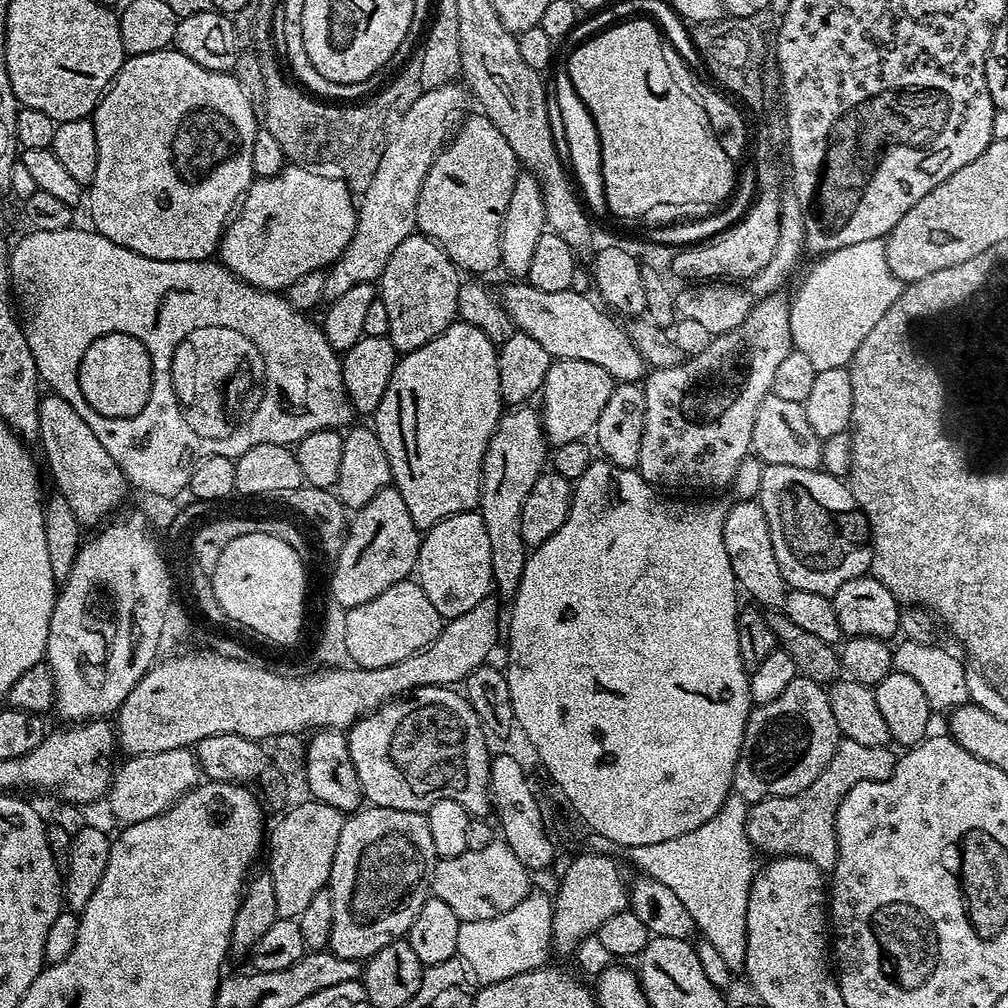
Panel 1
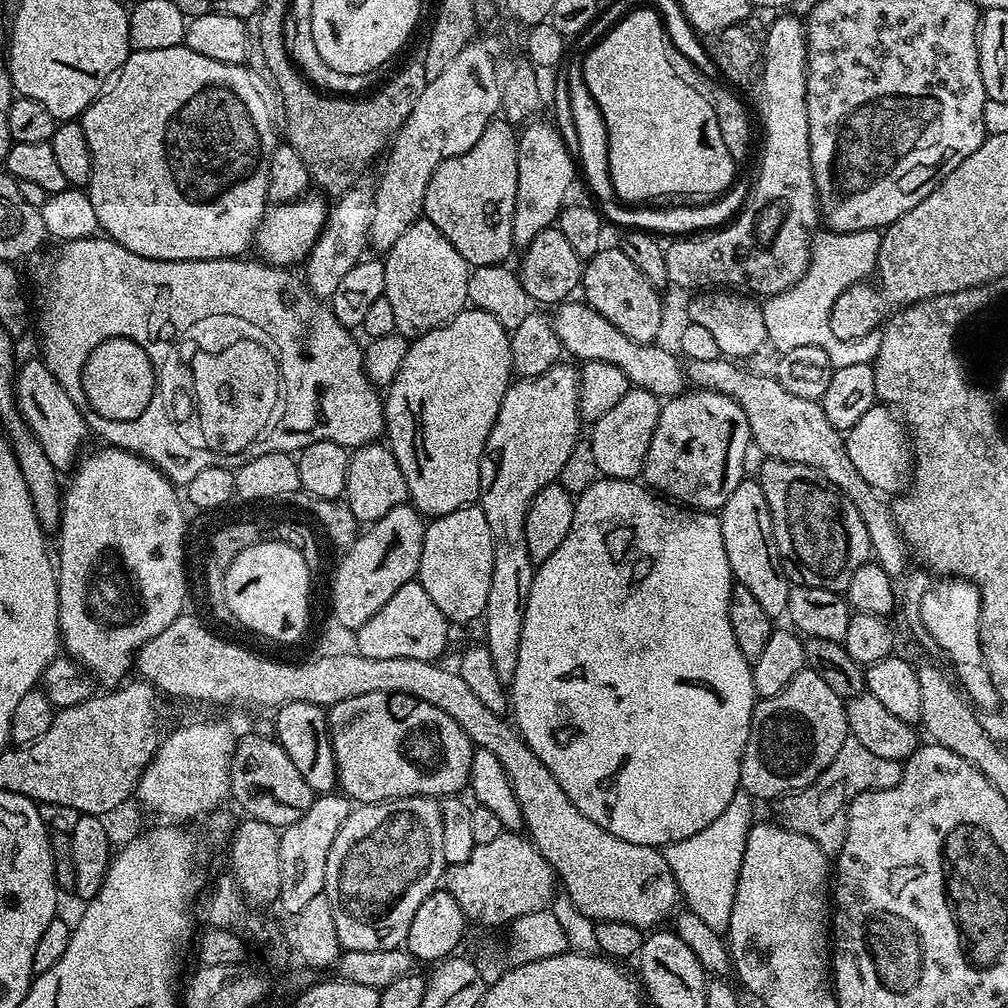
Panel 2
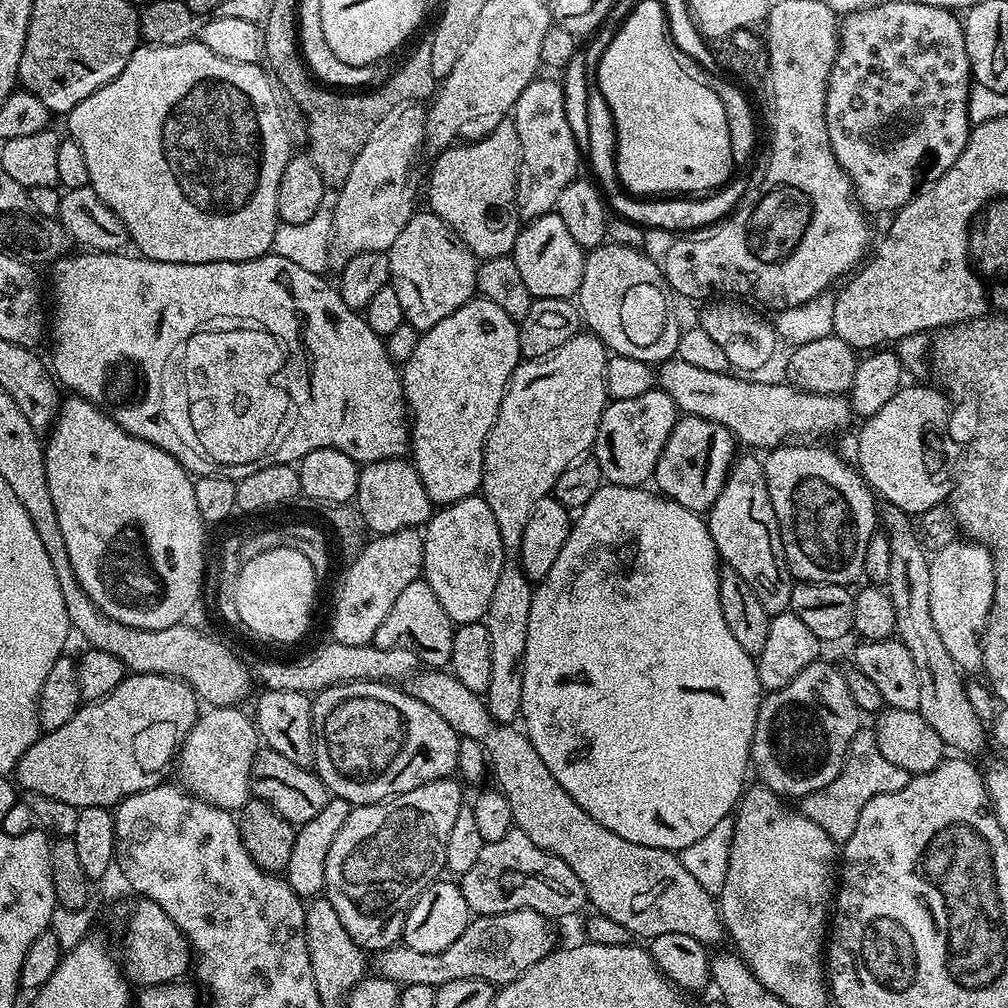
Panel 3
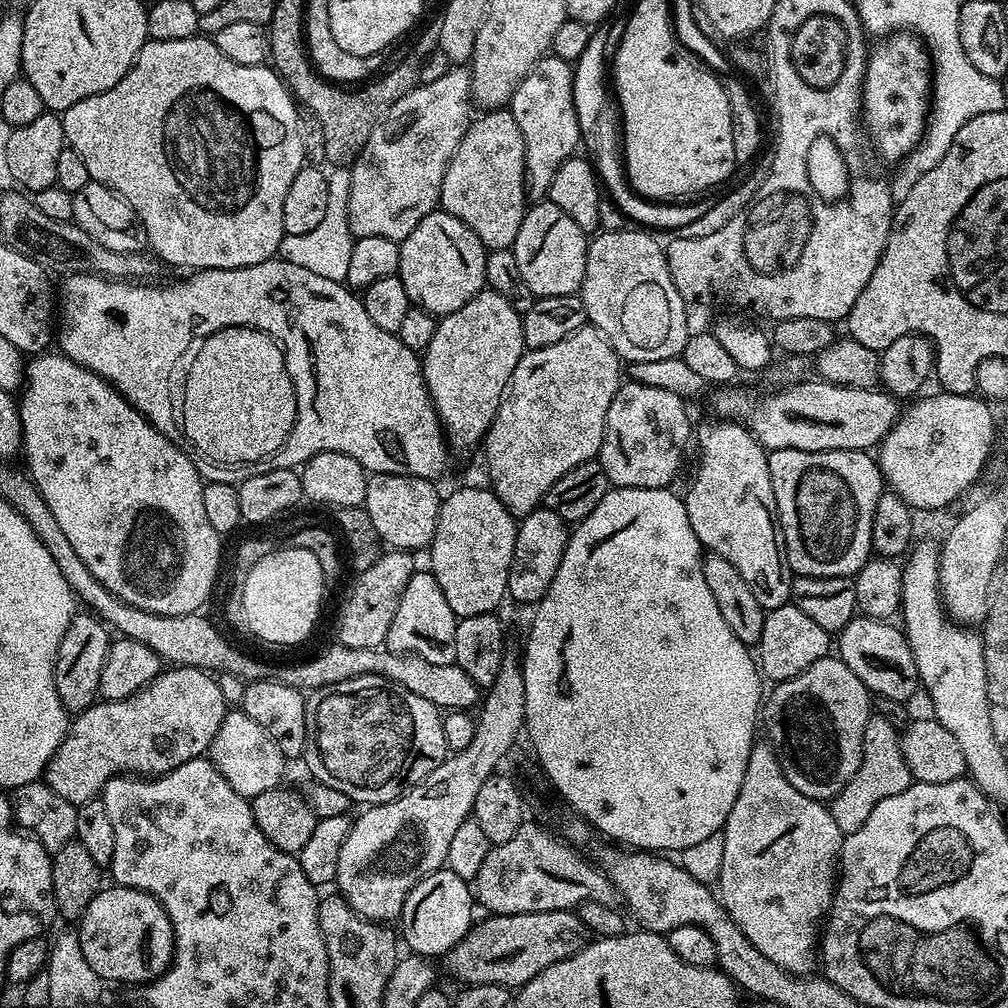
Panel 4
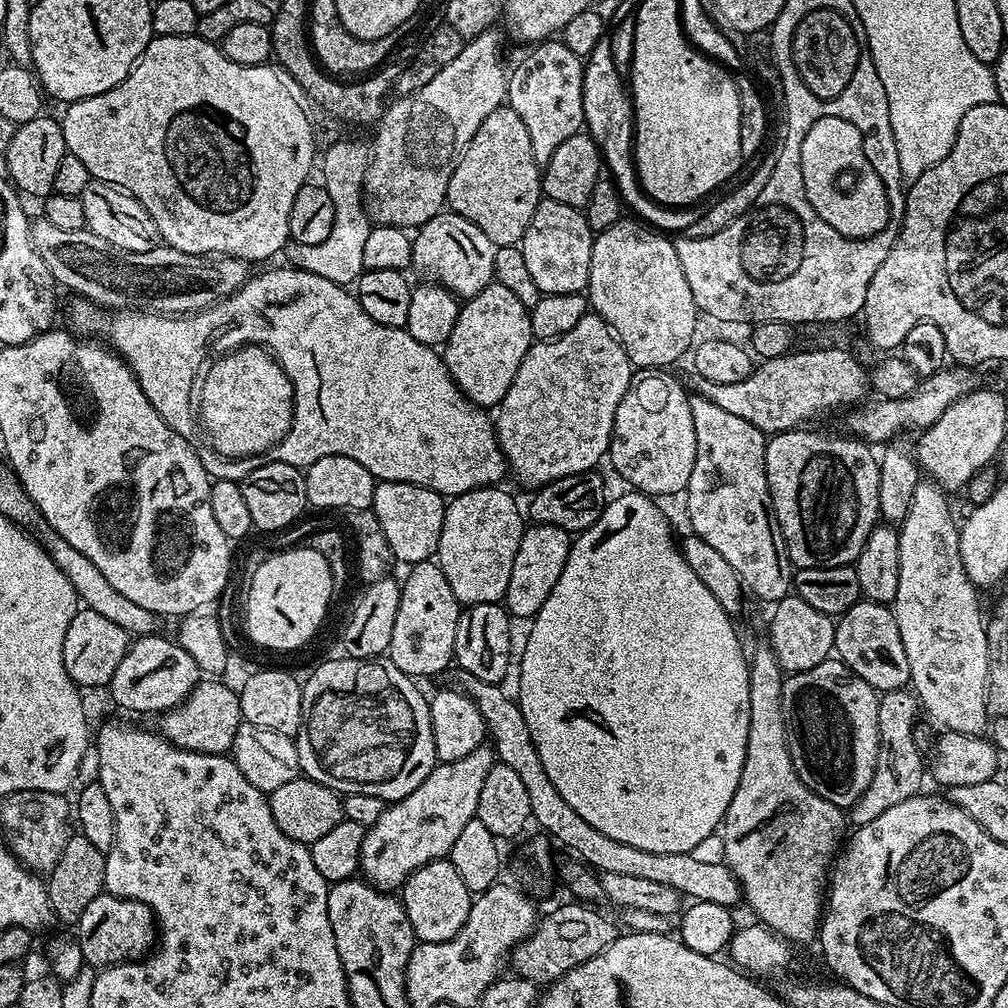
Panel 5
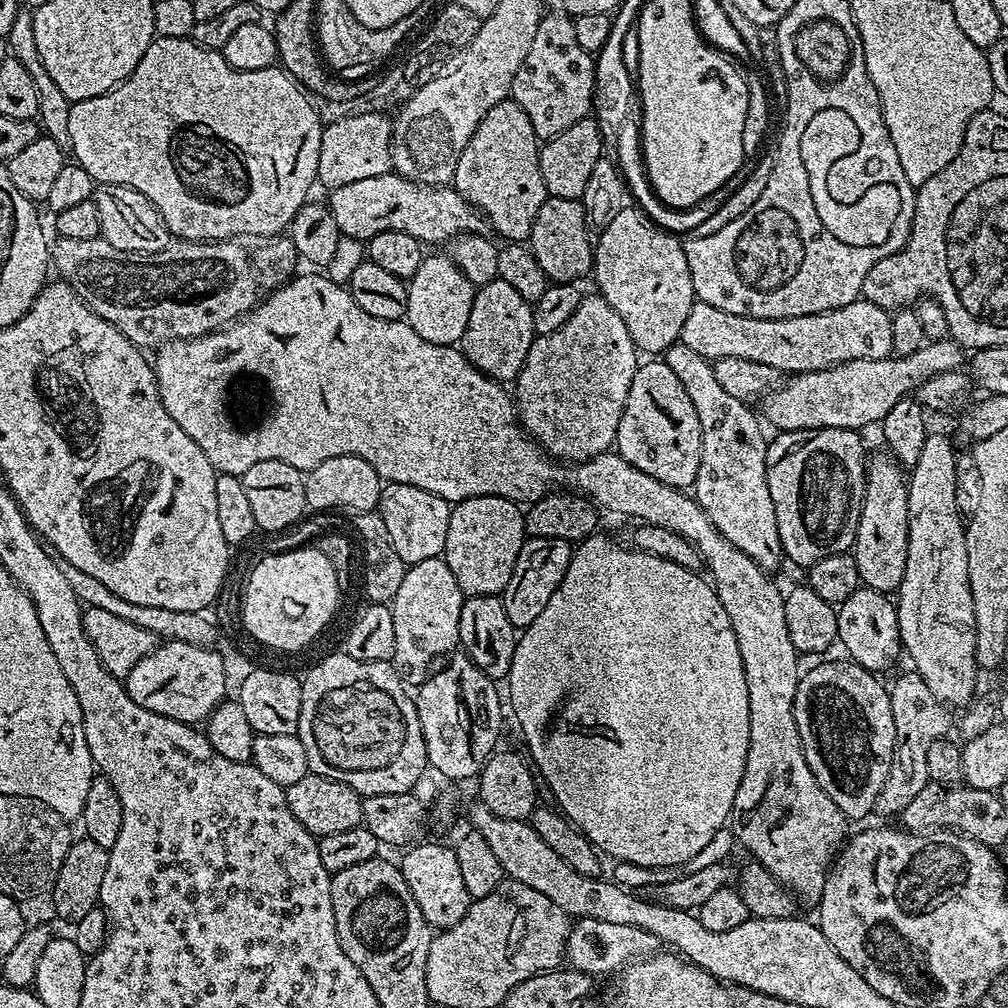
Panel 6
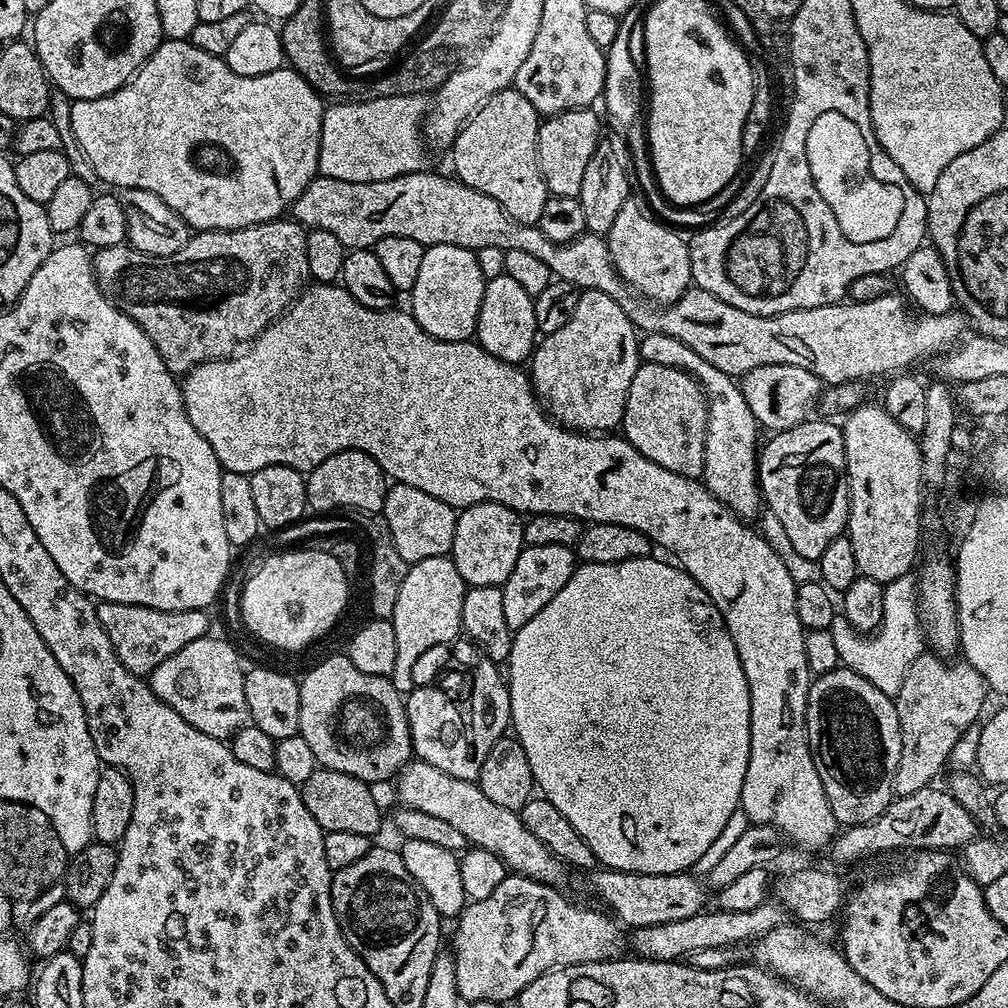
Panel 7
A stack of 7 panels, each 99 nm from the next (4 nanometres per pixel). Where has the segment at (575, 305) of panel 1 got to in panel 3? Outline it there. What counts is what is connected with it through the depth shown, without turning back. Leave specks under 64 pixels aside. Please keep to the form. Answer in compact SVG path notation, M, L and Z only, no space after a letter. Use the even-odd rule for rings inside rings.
M679 358L663 361L658 368L659 391L665 392L683 415L697 416L703 420L726 426L741 445L749 444L752 448L771 450L781 447L793 438L824 436L827 432L840 432L851 420L854 420L852 405L843 395L808 393L787 382L763 384L762 381L756 379L760 378L745 378L740 374L701 370L699 366L690 366L690 362L682 362Z

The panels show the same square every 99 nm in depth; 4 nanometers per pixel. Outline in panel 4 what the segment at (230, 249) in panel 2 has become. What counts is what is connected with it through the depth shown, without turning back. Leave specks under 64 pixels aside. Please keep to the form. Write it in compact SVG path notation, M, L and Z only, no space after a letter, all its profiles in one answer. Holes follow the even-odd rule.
M197 34L174 42L149 39L137 54L132 69L117 84L110 86L110 90L99 92L90 98L82 98L82 102L74 102L74 106L63 112L62 119L67 147L73 148L78 158L86 162L89 180L98 181L111 192L117 192L126 202L130 202L148 239L147 247L153 248L151 251L161 261L164 259L176 268L192 268L191 270L242 270L246 266L271 261L280 251L280 243L285 235L282 226L282 202L286 202L286 190L290 190L294 174L298 174L298 170L306 164L302 134L298 134L297 111L297 101L289 92L287 84L271 67L242 66L226 58L226 54L222 54L222 50L218 50L211 39Z

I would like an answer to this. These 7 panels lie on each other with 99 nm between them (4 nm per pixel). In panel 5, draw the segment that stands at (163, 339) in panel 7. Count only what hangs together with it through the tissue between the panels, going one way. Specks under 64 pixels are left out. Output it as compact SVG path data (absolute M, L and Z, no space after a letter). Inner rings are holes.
M43 218L33 219L30 227L32 249L38 254L38 258L42 258L42 262L46 262L46 270L50 270L57 285L61 289L69 288L70 291L76 292L72 294L91 300L105 310L139 310L163 313L168 318L179 318L211 309L213 304L220 303L228 296L235 296L236 291L244 287L250 279L249 261L235 260L233 256L182 254L182 250L174 250L167 246L151 248L145 252L121 252L113 244L106 242L106 238L98 238L98 234L87 230L61 230Z

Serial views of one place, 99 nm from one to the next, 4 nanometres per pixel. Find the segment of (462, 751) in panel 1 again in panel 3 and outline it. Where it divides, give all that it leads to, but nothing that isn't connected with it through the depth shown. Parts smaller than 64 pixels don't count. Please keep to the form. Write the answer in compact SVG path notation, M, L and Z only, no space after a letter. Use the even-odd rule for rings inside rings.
M359 680L353 684L335 684L315 693L312 700L312 735L316 745L314 771L322 778L332 796L341 796L349 804L377 804L426 782L443 780L457 771L461 737L426 702L418 702L403 687L388 682Z

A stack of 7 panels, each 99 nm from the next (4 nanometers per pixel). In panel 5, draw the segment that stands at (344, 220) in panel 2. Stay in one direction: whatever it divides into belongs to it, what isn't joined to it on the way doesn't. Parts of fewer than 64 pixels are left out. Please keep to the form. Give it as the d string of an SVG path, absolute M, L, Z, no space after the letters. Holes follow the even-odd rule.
M489 30L471 37L465 43L462 54L458 54L454 62L442 66L442 70L438 70L438 74L434 74L422 90L393 99L385 107L384 115L374 128L376 137L370 143L368 169L364 175L364 196L368 203L366 211L376 224L415 230L440 213L448 198L450 178L460 157L468 149L470 138L478 134L478 126L482 126L484 119L505 103L508 78L506 68L504 72L500 65L500 36L496 30Z

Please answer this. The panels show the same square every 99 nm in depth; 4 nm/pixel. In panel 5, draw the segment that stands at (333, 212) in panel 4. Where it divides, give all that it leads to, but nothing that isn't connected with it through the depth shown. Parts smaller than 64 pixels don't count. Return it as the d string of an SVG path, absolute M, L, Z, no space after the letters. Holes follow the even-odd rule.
M341 138L334 146L323 149L324 189L330 194L330 202L334 202L334 226L326 242L318 242L314 246L289 243L286 248L288 260L293 269L314 274L318 280L329 280L333 286L352 286L365 271L362 253L366 246L366 238L374 227L367 211L364 196L364 175L368 169L370 152L356 140Z

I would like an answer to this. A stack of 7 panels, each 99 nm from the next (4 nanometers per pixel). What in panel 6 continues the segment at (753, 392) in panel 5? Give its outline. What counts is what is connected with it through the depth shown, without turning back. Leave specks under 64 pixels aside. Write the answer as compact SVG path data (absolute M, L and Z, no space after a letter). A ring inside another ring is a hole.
M951 338L933 340L925 343L925 348L916 348L905 356L897 355L887 360L871 360L862 358L854 362L842 362L833 368L826 370L810 370L809 372L797 372L789 375L788 380L772 389L763 397L764 416L763 419L776 427L777 433L793 432L794 430L818 430L819 428L854 428L864 430L867 424L879 425L890 414L894 402L905 399L916 387L925 385L927 380L935 375L946 371L957 371L960 363L965 363L966 356L959 344Z

